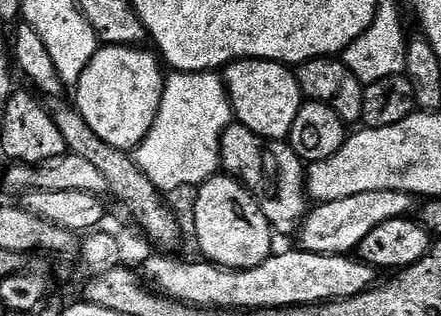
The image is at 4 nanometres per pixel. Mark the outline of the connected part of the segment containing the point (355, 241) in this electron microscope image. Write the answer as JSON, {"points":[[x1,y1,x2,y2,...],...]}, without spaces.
{"points":[[365,191,365,195,349,195,349,199,333,199,316,204,298,226,298,244,307,253,354,254,361,239,365,239,365,235,369,235,373,227,381,227,381,223,389,219,408,216,412,212,411,201,413,202,413,197,409,193]]}

